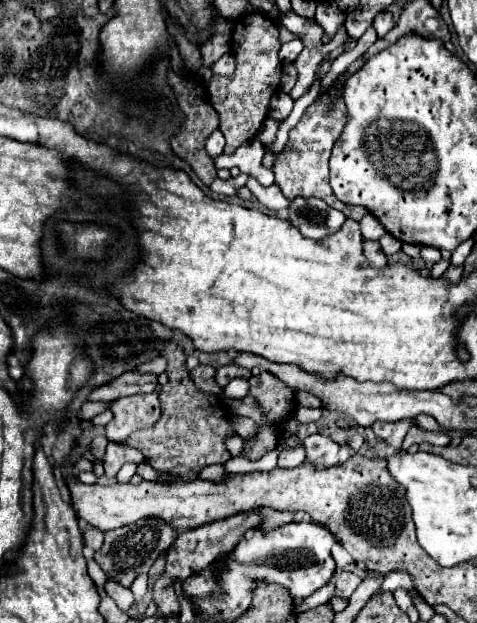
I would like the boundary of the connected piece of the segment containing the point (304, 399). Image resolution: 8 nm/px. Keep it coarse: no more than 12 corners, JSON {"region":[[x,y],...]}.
{"region":[[296,393],[300,407],[322,407],[320,399],[312,393]]}

